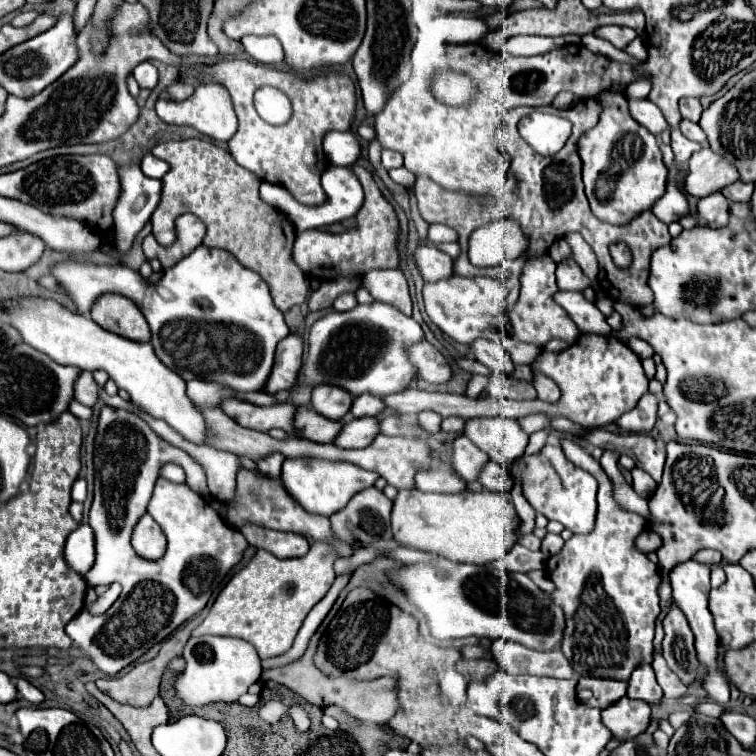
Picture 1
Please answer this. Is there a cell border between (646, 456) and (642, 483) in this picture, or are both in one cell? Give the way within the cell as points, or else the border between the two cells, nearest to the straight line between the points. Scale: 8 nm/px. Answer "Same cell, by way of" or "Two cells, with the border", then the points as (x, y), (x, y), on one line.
Two cells, with the border (637, 466), (641, 470), (647, 472), (647, 474), (650, 474), (651, 478), (653, 478), (653, 480), (655, 480), (656, 483), (658, 483)

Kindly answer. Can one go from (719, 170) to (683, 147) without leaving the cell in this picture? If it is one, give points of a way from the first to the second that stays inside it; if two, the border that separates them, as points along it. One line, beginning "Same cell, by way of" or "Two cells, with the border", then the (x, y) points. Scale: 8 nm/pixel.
Two cells, with the border (686, 165), (688, 161), (691, 159), (691, 156), (697, 150), (700, 150), (702, 148), (702, 145)

